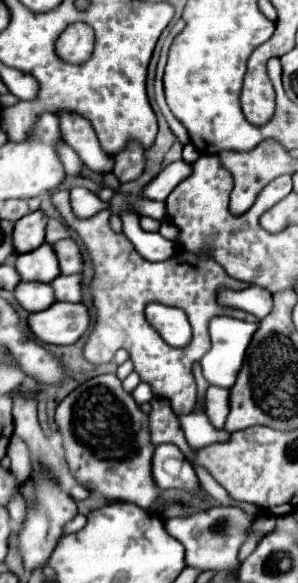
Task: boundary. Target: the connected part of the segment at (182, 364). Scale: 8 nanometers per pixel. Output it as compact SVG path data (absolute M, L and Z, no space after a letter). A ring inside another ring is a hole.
M69 190L53 192L51 202L65 218L67 226L79 234L93 264L93 278L89 290L97 318L83 346L85 360L89 360L91 364L105 364L113 360L119 348L125 348L131 356L131 362L141 382L147 382L153 388L155 396L169 400L175 414L189 414L197 398L193 364L199 362L201 356L209 350L209 334L207 334L209 320L215 314L227 314L245 322L257 322L257 318L249 318L247 312L237 308L227 308L217 302L217 294L221 288L243 290L243 282L239 282L241 286L235 286L235 280L225 274L223 266L217 264L209 252L201 252L193 256L191 252L181 250L163 262L145 260L133 248L133 244L127 240L123 232L117 234L111 230L107 222L109 218L107 214L97 214L87 220L79 220L77 216L73 216L69 206ZM149 302L161 302L165 306L175 306L185 310L193 328L193 338L185 348L171 348L157 334L157 330L145 320L143 310Z

